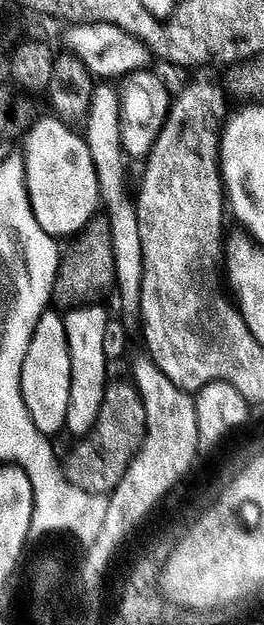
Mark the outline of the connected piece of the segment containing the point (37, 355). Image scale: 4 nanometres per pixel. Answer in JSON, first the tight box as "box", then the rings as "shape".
{"box":[21,311,71,438],"shape":[[[46,311],[35,327],[27,359],[23,363],[21,390],[27,409],[35,425],[46,437],[56,438],[56,433],[67,426],[67,411],[71,407],[71,351],[67,343],[67,327],[59,312]]]}

